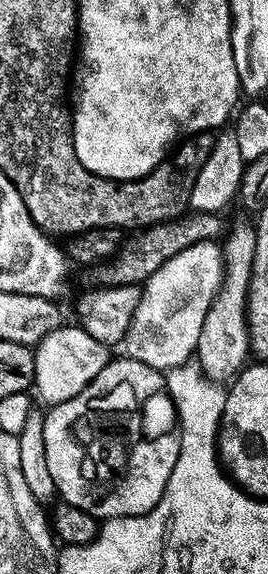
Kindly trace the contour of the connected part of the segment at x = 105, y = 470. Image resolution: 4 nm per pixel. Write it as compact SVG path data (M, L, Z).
M129 358L111 359L109 364L76 394L76 398L68 398L68 402L53 405L44 416L44 454L48 464L48 474L54 480L54 491L65 503L76 506L76 510L84 510L90 516L99 521L111 520L117 516L142 516L164 494L164 486L168 486L168 478L172 474L172 466L176 466L178 457L178 434L176 431L176 413L174 410L174 401L170 399L170 394L166 390L166 382L161 371L156 371L142 364L140 361Z

